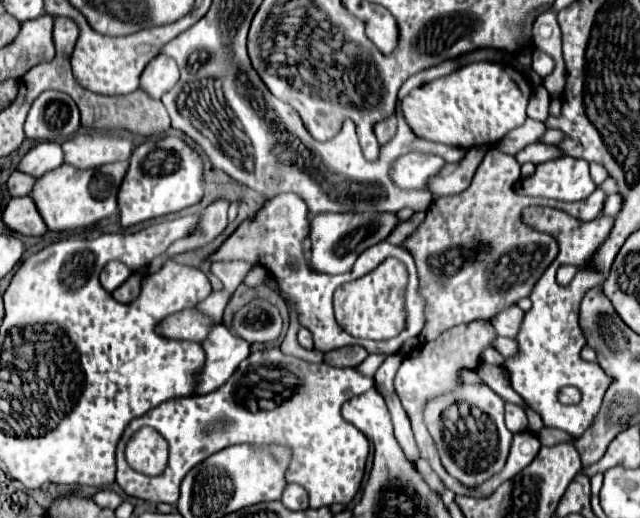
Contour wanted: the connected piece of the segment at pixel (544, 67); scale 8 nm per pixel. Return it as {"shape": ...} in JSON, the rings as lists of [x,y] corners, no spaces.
{"shape":[[[539,49],[533,51],[533,57],[531,57],[531,69],[539,75],[539,77],[545,77],[547,73],[551,73],[551,69],[555,67],[553,59],[547,55],[547,53],[541,53]]]}

